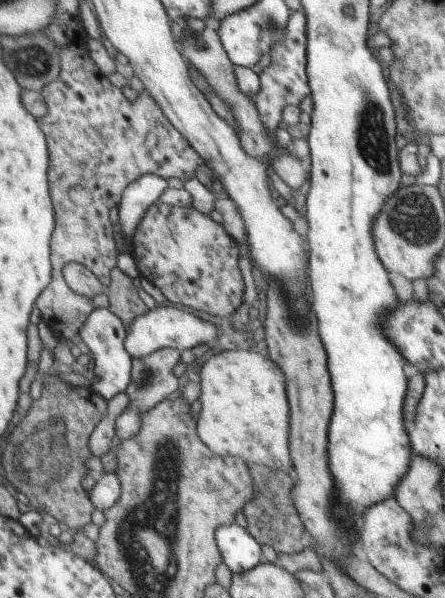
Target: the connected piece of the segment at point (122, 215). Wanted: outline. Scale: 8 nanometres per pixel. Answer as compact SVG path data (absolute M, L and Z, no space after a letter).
M144 175L130 185L124 193L118 218L119 234L123 234L130 244L128 252L132 252L132 244L138 227L153 204L162 201L169 182L158 175Z

